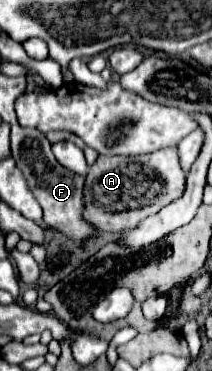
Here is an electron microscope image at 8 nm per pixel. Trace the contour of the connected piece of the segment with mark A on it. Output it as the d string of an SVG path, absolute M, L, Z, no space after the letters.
M168 147L148 155L138 157L108 157L100 155L94 165L90 165L84 203L86 219L104 231L124 231L136 227L148 215L158 213L164 205L182 197L186 189L186 173L178 161L178 149Z

